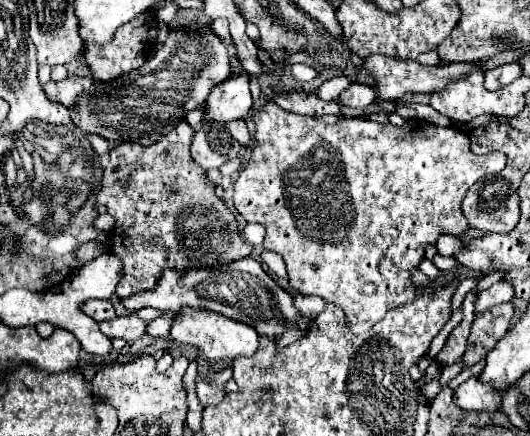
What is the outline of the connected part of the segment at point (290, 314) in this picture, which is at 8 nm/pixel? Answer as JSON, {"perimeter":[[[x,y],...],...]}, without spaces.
{"perimeter":[[[242,258],[212,270],[166,270],[162,274],[160,284],[154,290],[124,298],[122,304],[128,310],[138,310],[144,306],[172,312],[178,312],[184,306],[190,306],[194,310],[212,310],[216,314],[252,326],[260,336],[272,338],[274,342],[278,342],[284,336],[286,324],[300,330],[302,338],[304,334],[308,334],[312,324],[310,318],[306,318],[298,308],[294,308],[294,298],[282,286],[278,286],[276,280],[272,280],[272,276],[268,276],[262,270],[260,262],[256,262],[254,258]]]}

